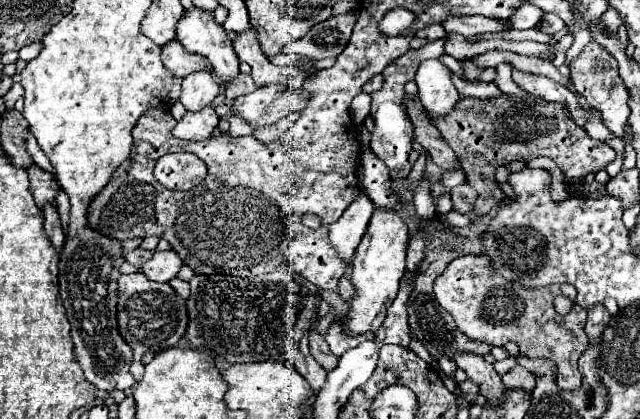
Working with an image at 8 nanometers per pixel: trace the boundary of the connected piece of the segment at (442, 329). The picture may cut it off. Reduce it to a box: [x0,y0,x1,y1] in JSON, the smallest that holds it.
[407,246,491,360]

